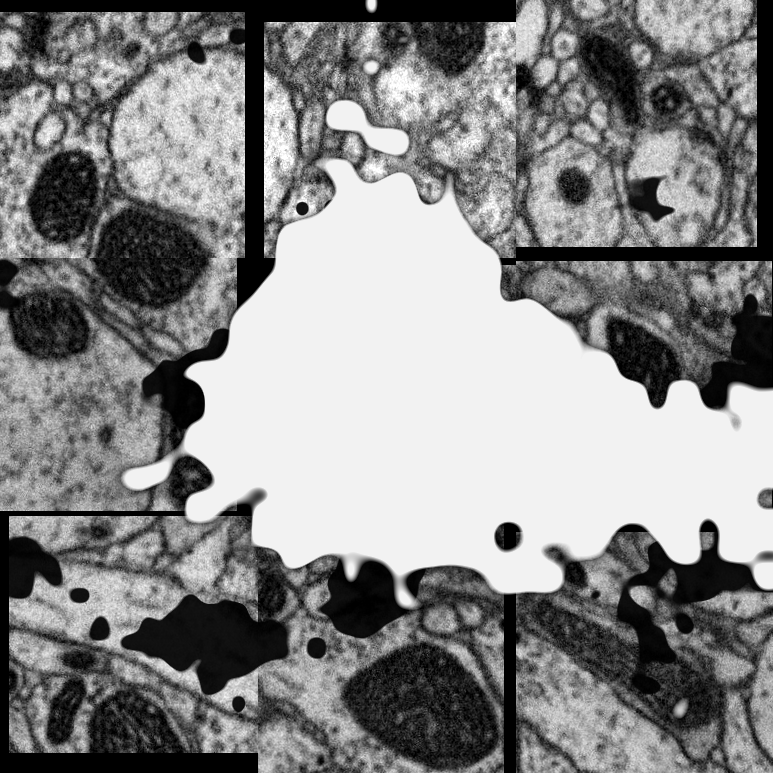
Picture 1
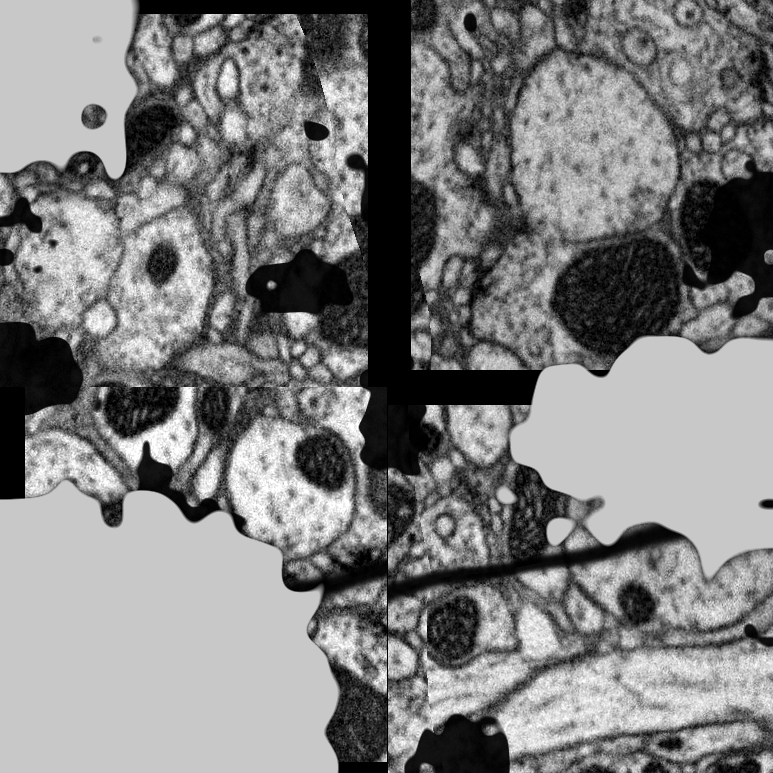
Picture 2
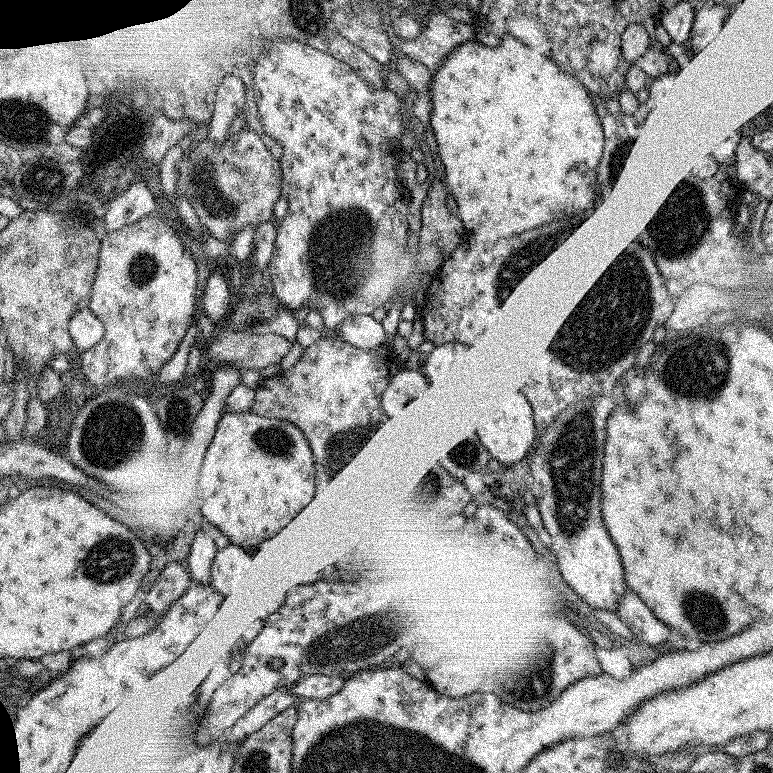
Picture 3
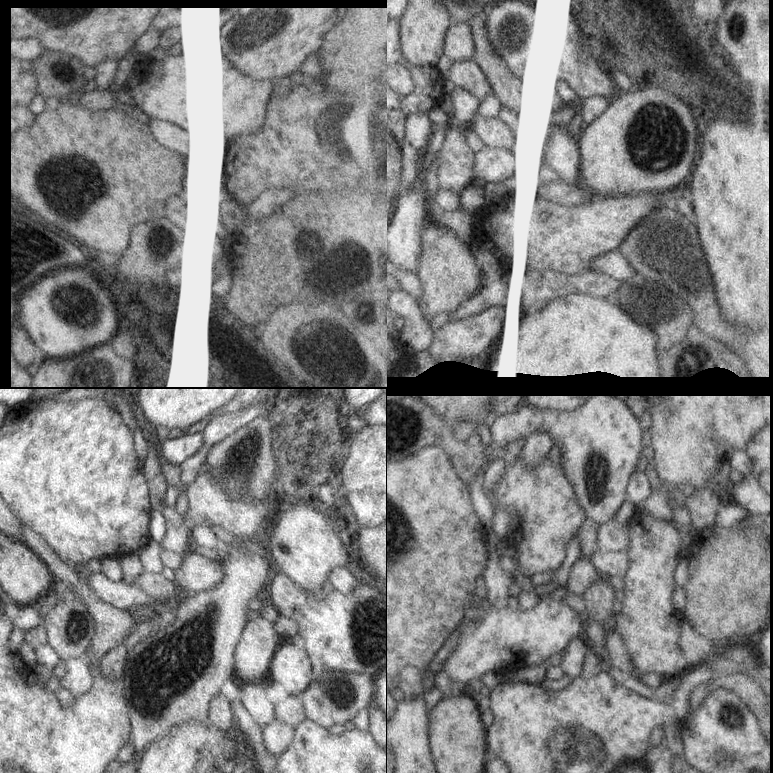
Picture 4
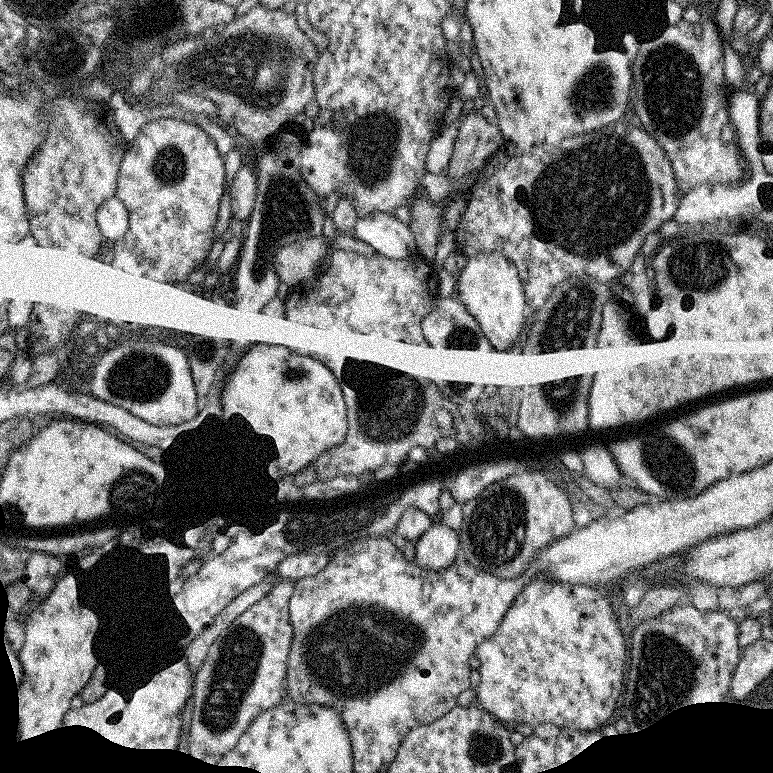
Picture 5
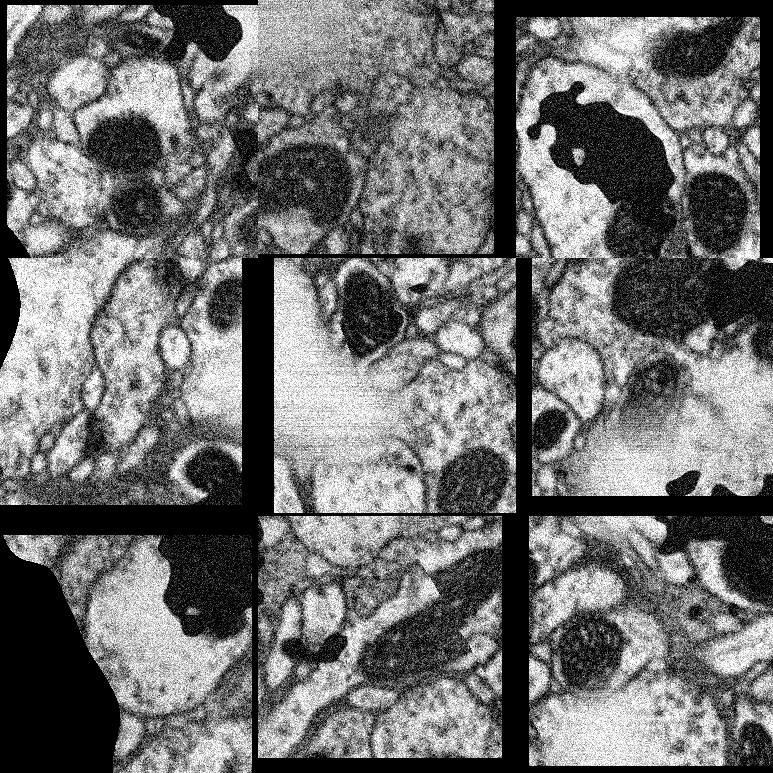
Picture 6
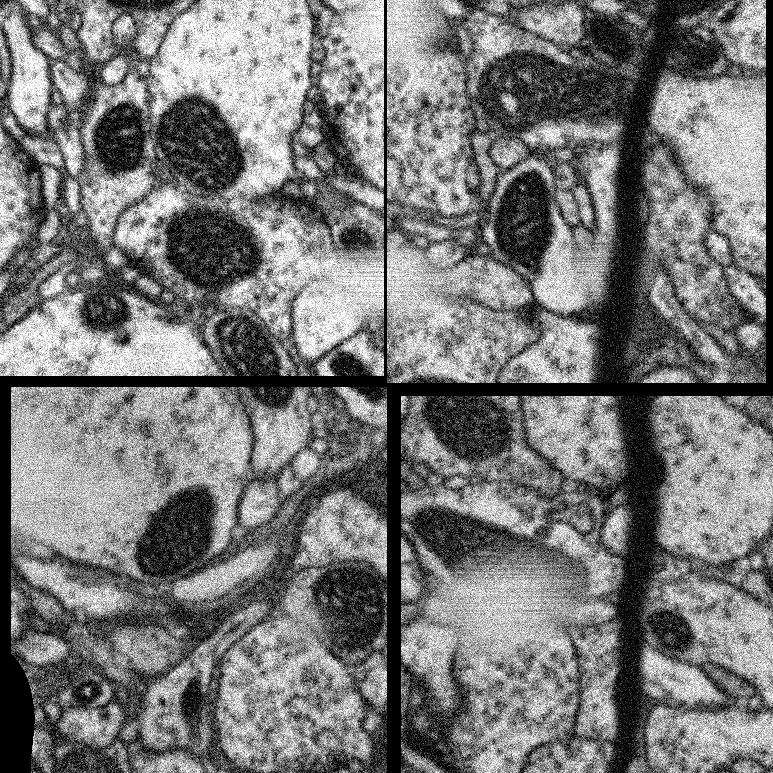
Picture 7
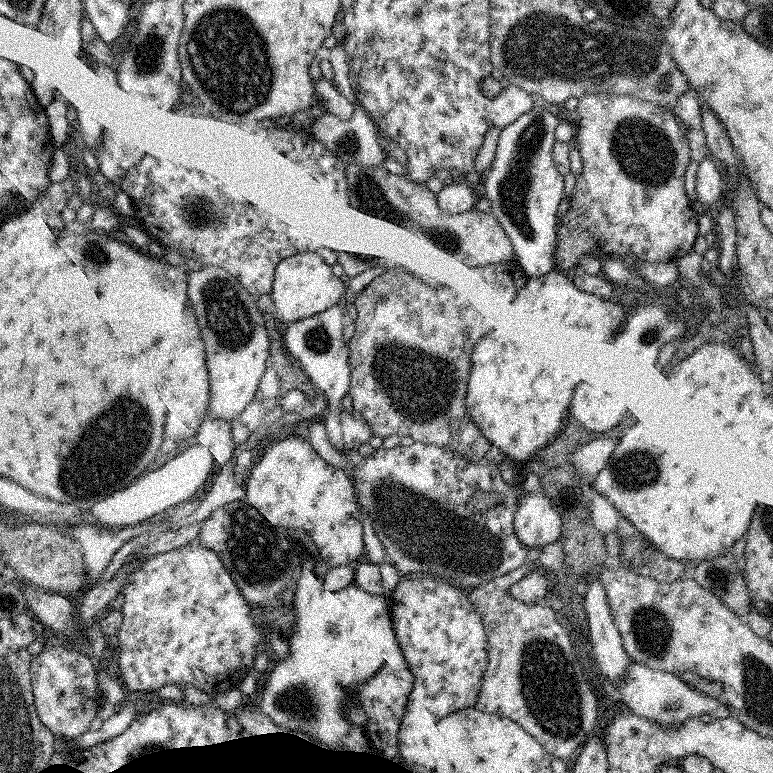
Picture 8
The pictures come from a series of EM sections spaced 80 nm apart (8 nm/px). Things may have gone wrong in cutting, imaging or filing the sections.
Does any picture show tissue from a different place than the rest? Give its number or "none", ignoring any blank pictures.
4

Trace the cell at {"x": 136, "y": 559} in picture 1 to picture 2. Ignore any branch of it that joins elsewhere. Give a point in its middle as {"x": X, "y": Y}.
{"x": 586, "y": 617}

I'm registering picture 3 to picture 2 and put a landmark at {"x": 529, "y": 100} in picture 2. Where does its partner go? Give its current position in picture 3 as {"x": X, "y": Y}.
{"x": 450, "y": 105}

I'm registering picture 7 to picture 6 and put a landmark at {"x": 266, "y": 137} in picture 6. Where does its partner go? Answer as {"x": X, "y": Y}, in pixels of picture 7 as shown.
{"x": 561, "y": 46}

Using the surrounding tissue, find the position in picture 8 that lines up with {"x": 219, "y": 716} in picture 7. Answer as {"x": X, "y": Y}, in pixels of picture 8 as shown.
{"x": 122, "y": 638}

